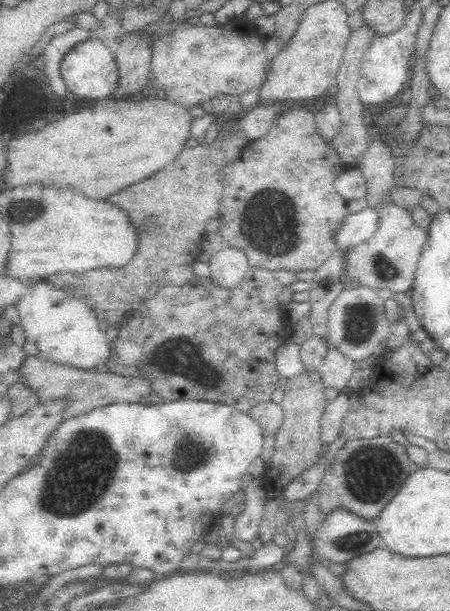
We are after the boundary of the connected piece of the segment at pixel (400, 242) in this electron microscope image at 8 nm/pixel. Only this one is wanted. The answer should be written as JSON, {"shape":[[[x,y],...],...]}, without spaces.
{"shape":[[[386,206],[380,209],[382,221],[377,232],[365,242],[345,251],[344,277],[354,281],[355,286],[372,288],[374,291],[388,289],[402,293],[411,289],[418,255],[426,239],[426,229],[412,221],[411,214],[403,206]]]}

